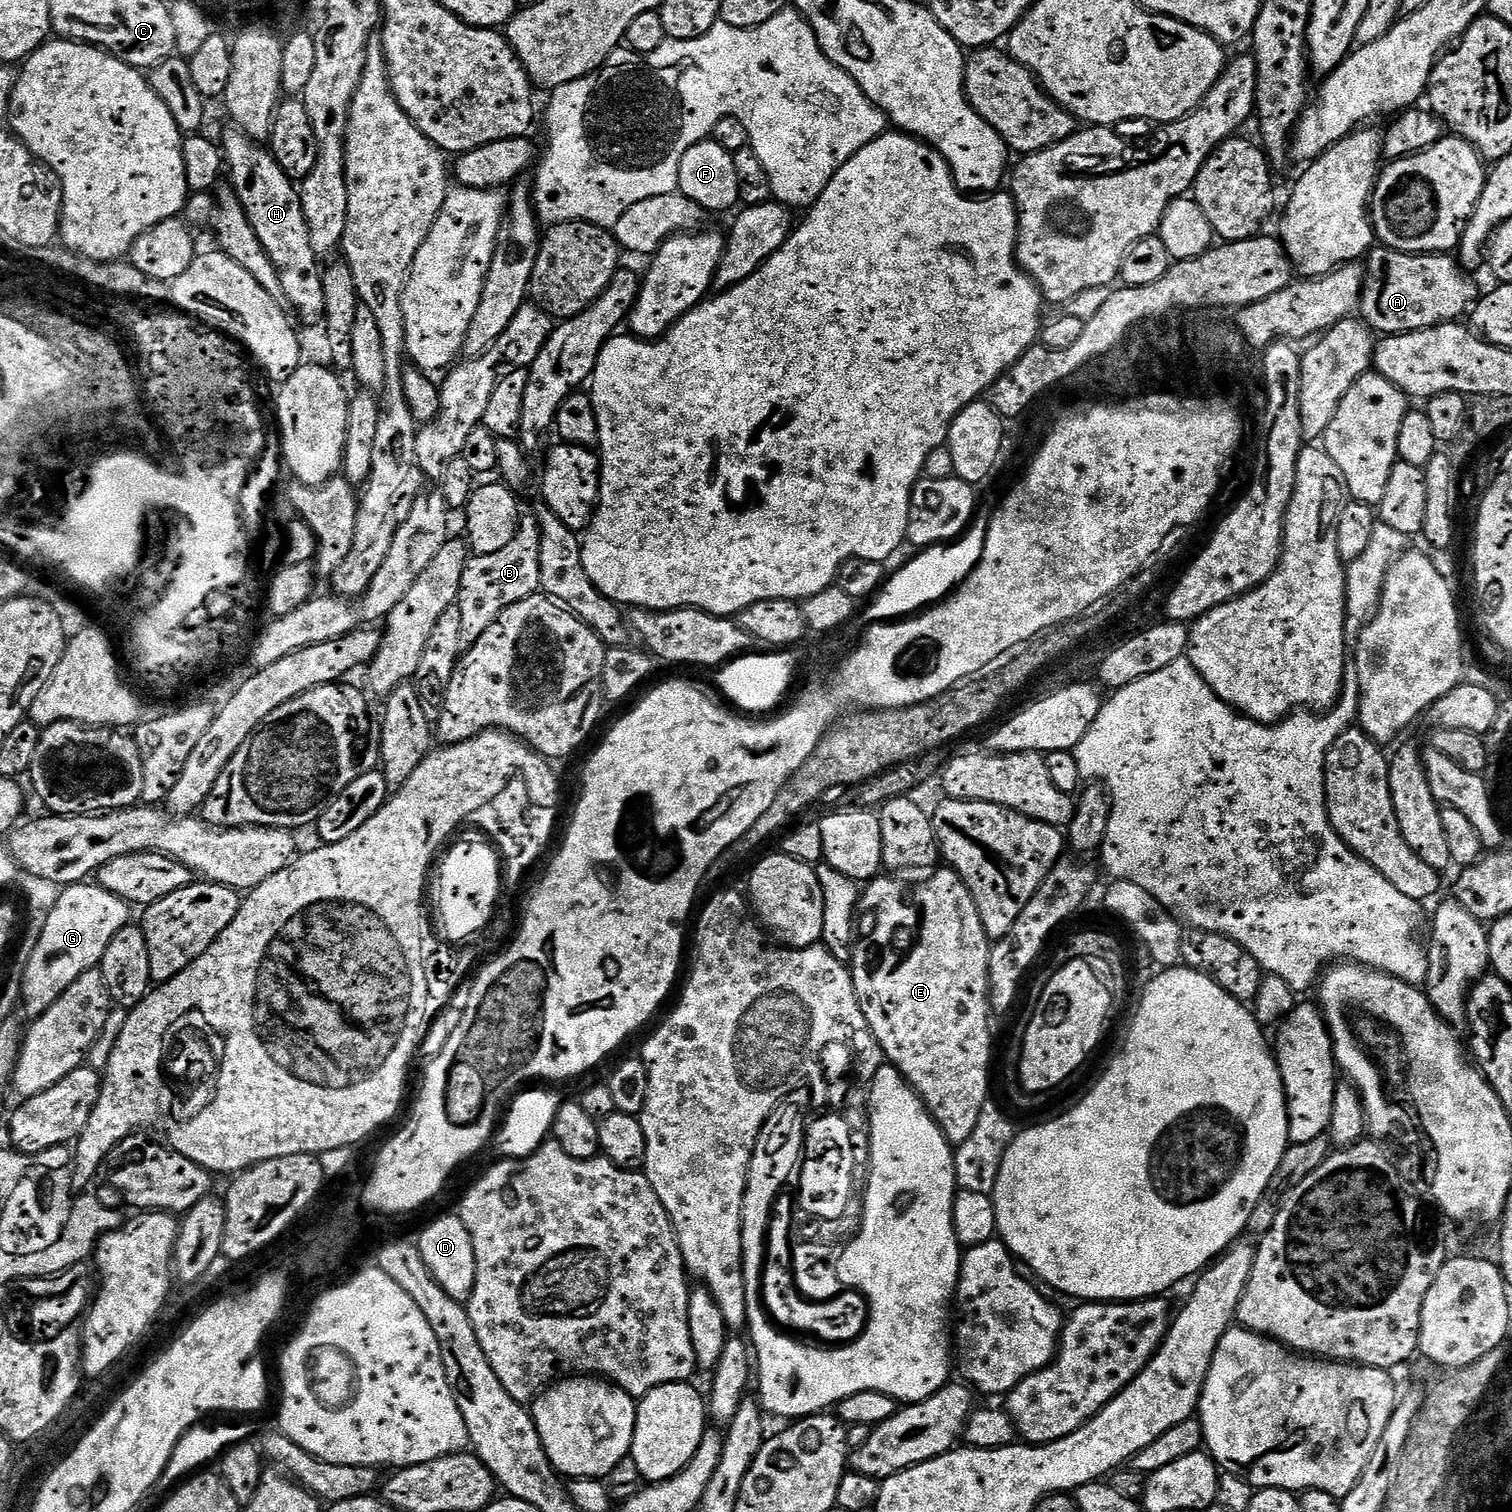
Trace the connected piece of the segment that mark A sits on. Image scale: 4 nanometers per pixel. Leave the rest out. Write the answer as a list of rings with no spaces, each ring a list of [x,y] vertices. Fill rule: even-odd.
[[[1376,246],[1364,264],[1358,316],[1373,333],[1384,336],[1401,336],[1404,332],[1450,324],[1459,321],[1460,315],[1463,312],[1465,315],[1476,303],[1478,291],[1472,280],[1475,279],[1465,275],[1451,255],[1395,252],[1392,248]]]

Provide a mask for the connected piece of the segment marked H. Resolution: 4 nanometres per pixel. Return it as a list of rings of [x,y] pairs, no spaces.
[[[231,131],[218,140],[224,154],[227,183],[238,194],[246,218],[250,218],[250,226],[254,226],[254,234],[258,234],[258,242],[262,242],[270,262],[274,262],[274,270],[278,270],[278,282],[282,282],[287,307],[292,307],[306,323],[319,325],[324,318],[324,278],[321,261],[314,254],[314,246],[310,246],[300,189],[261,141],[251,140],[242,131]]]

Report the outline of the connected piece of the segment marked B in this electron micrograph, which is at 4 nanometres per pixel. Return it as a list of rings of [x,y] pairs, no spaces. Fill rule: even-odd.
[[[524,514],[520,517],[520,525],[516,527],[514,538],[510,538],[504,549],[494,554],[472,556],[464,563],[462,582],[458,586],[458,598],[454,605],[462,614],[461,645],[476,644],[502,610],[540,592],[539,545],[540,521],[535,515]]]

